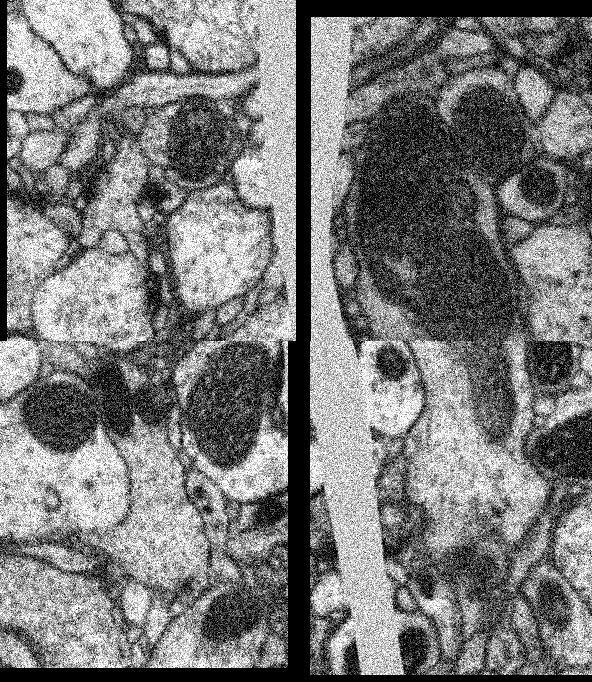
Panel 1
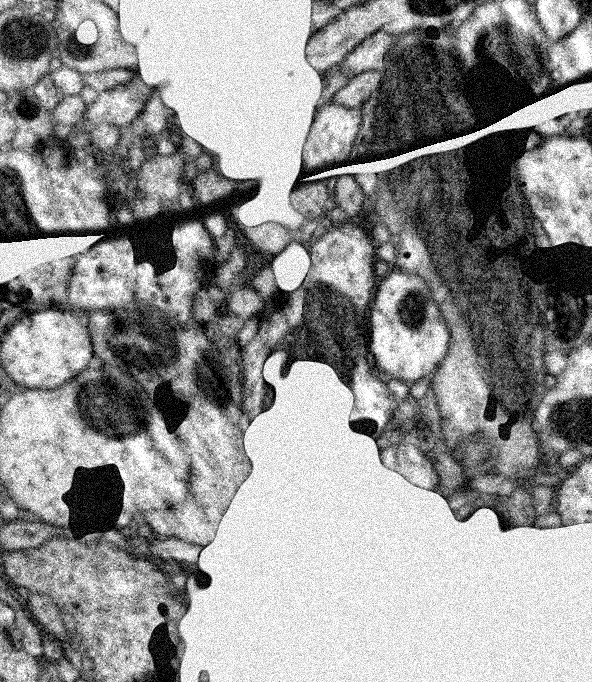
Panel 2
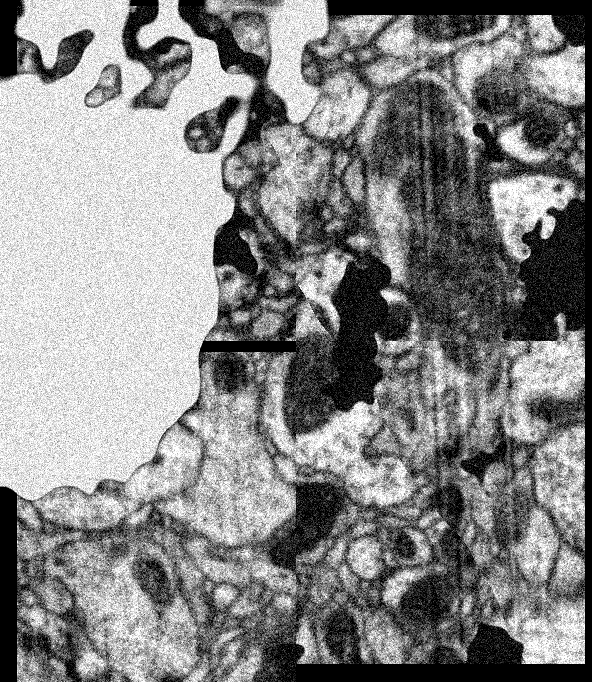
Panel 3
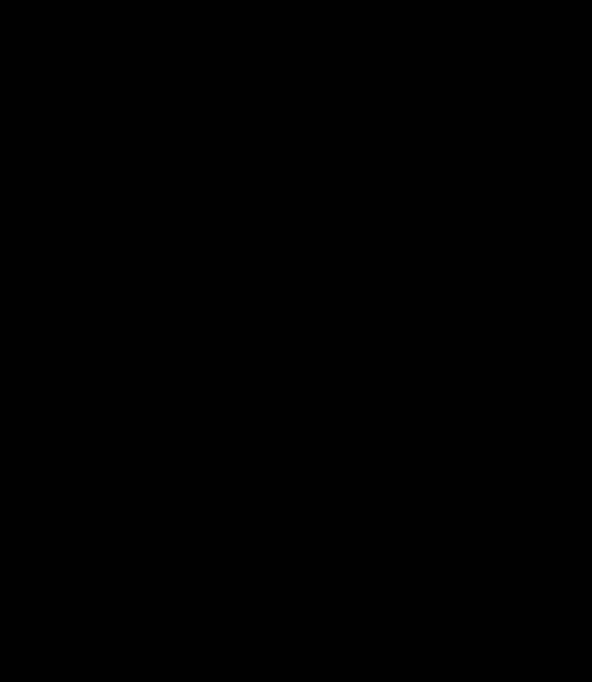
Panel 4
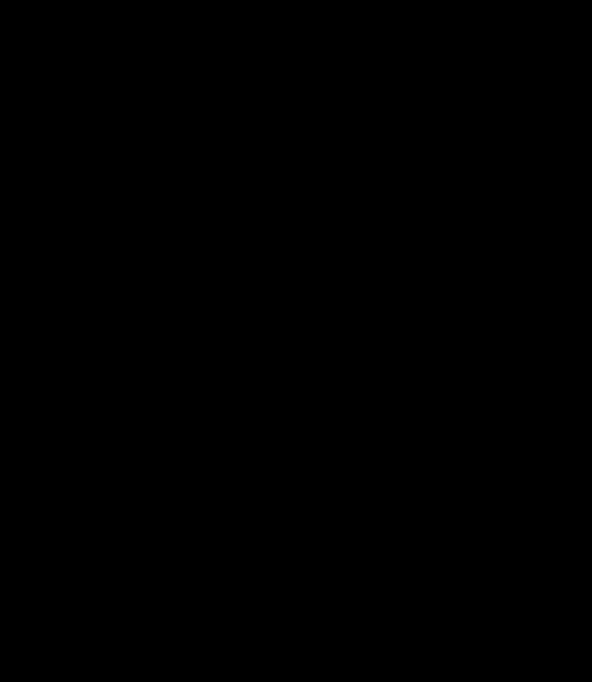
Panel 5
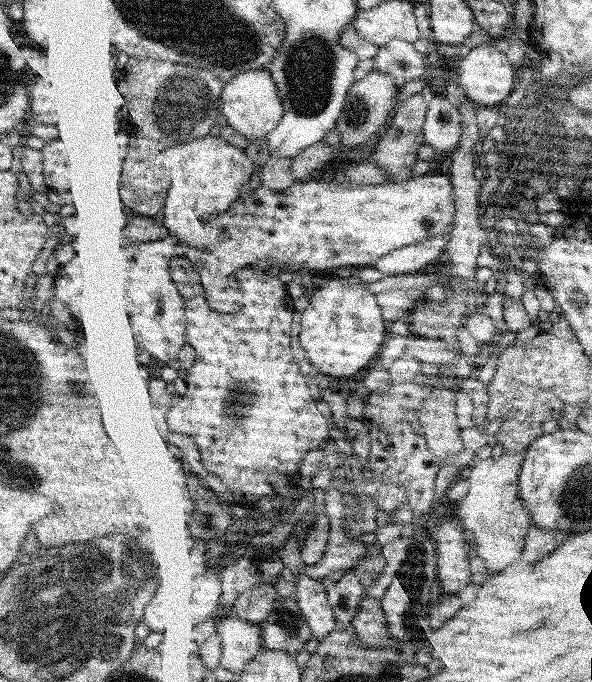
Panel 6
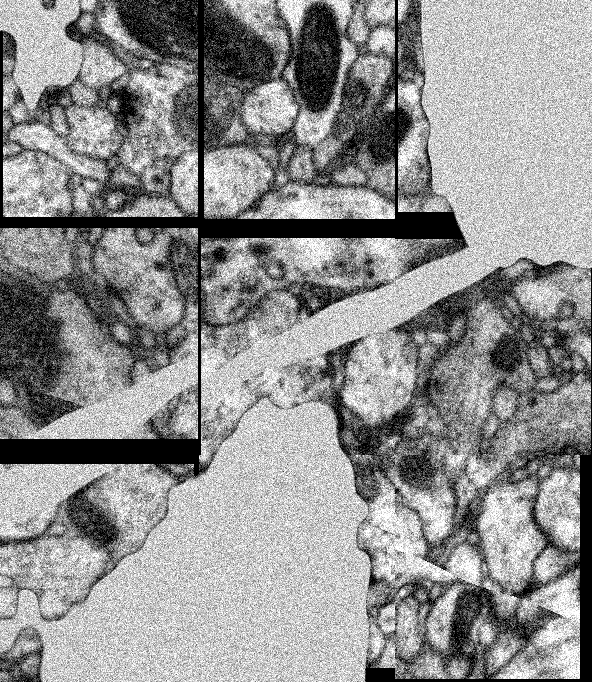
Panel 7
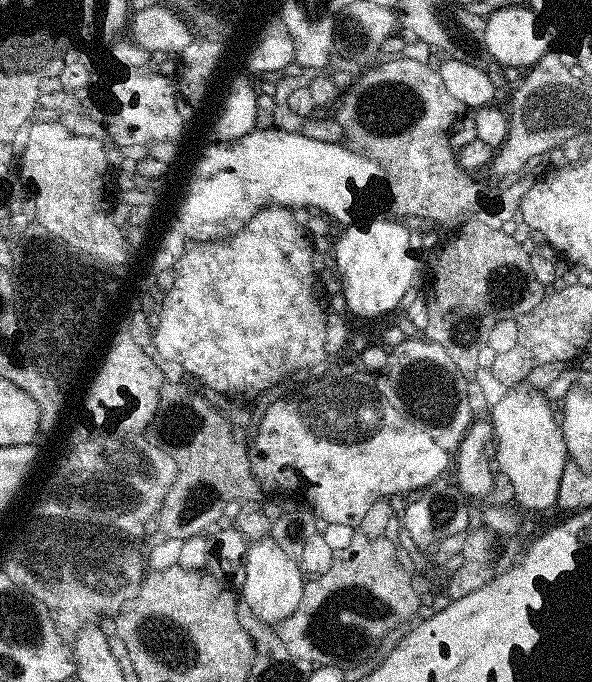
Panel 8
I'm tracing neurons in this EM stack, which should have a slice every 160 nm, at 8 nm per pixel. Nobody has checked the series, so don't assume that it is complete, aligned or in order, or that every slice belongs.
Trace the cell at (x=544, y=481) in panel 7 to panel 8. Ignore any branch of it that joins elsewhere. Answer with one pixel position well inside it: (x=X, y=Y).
(x=586, y=431)

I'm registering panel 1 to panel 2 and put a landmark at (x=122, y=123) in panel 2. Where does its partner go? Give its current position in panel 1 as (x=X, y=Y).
(x=68, y=146)

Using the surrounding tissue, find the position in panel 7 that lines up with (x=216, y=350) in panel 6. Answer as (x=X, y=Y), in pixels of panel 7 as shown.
(x=217, y=358)

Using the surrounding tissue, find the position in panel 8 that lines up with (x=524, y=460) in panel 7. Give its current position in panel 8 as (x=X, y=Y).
(x=537, y=393)

